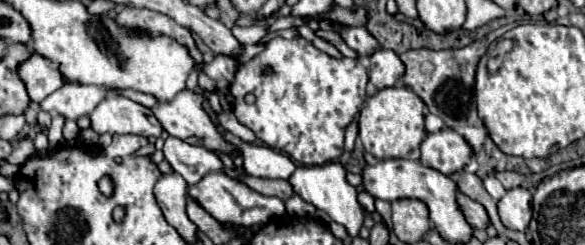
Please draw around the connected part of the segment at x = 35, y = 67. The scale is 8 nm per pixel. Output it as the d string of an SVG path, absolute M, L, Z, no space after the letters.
M29 43L29 49L31 49L31 55L25 61L21 61L21 65L17 67L17 75L21 77L29 93L29 99L33 103L41 103L47 95L61 89L69 81L63 77L55 61L41 57L31 43Z

